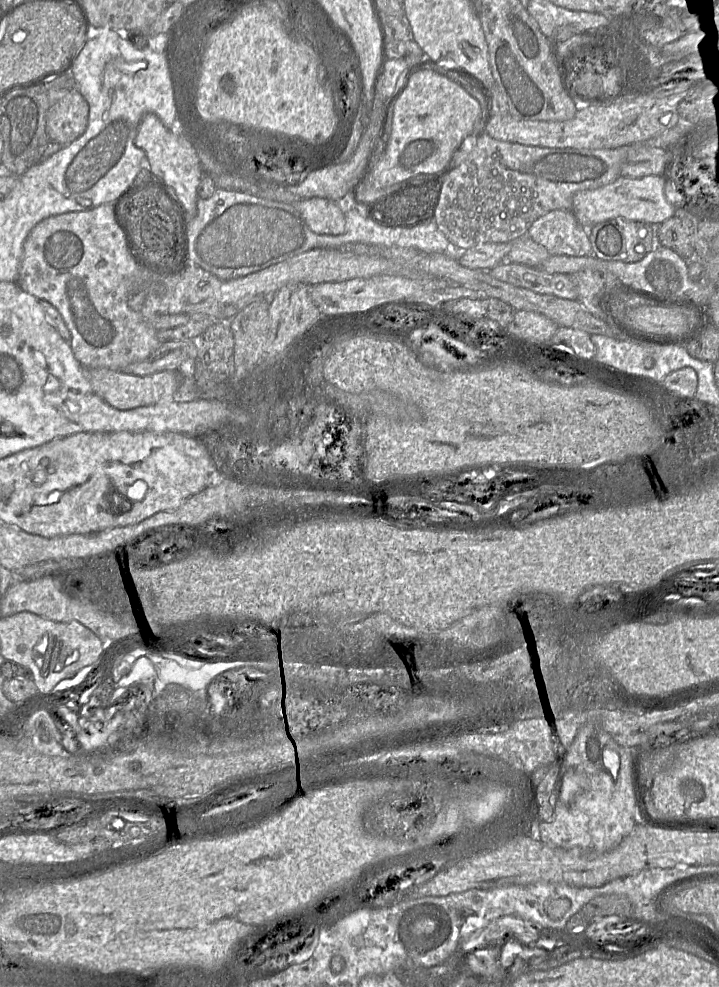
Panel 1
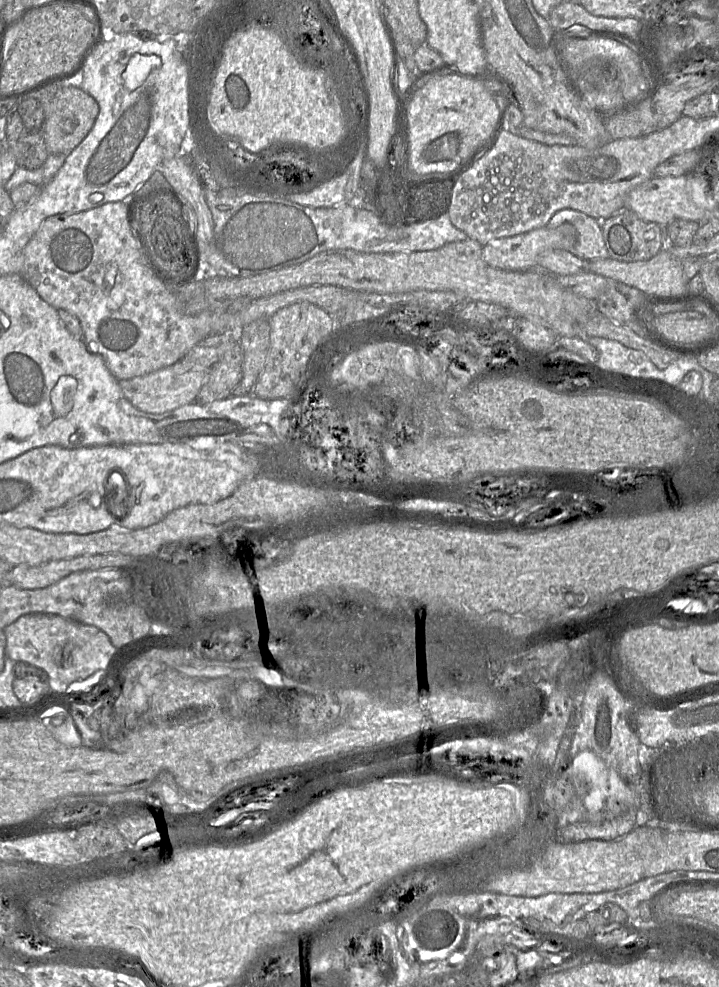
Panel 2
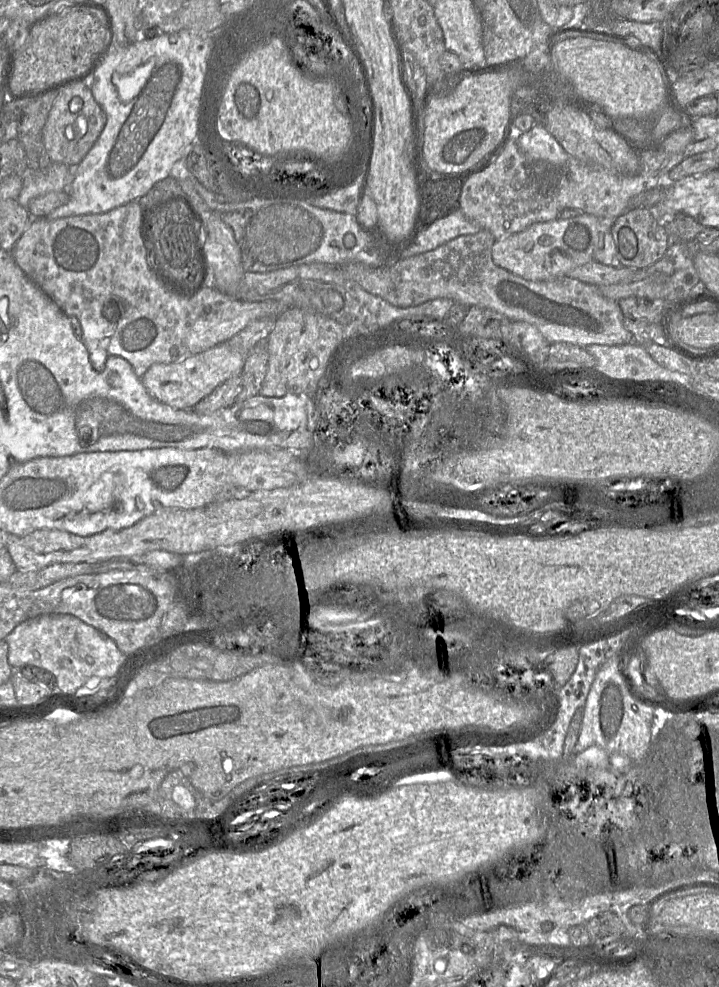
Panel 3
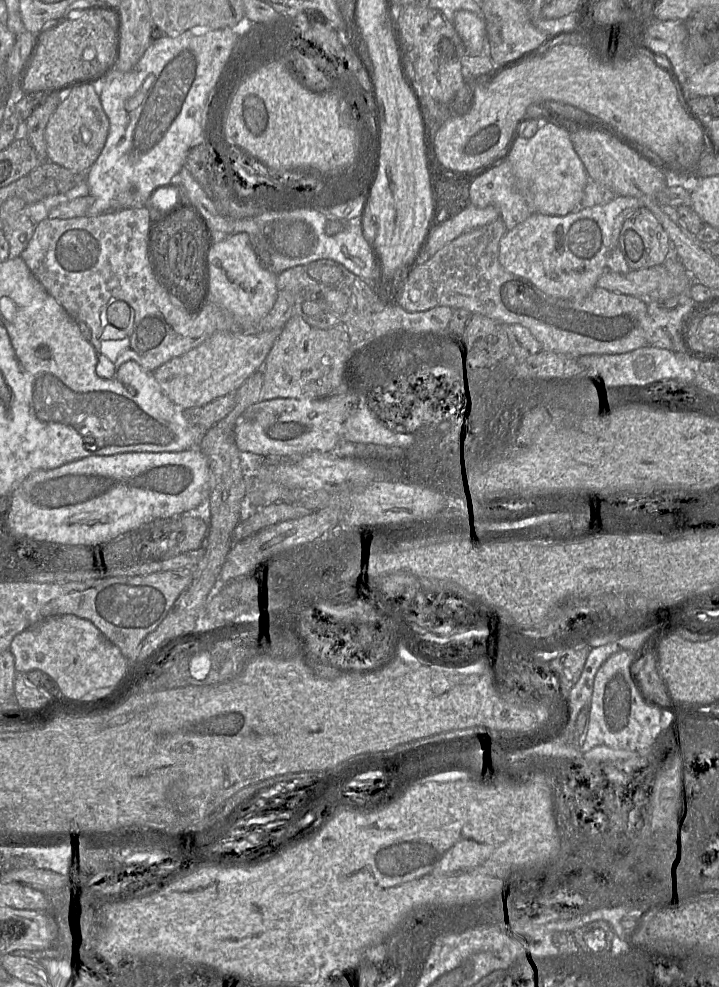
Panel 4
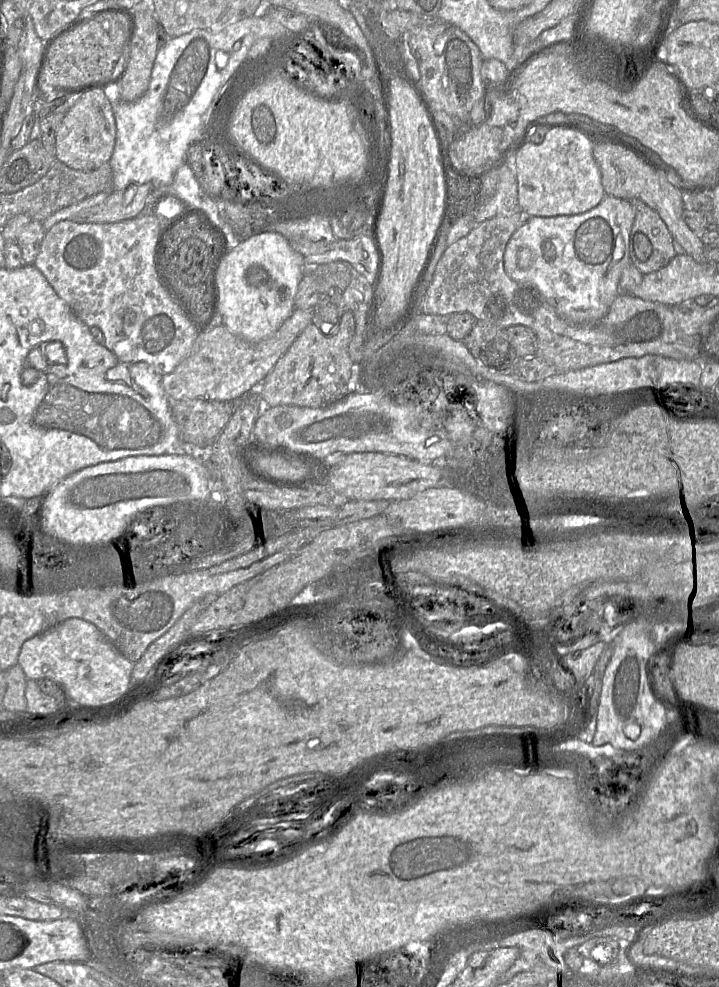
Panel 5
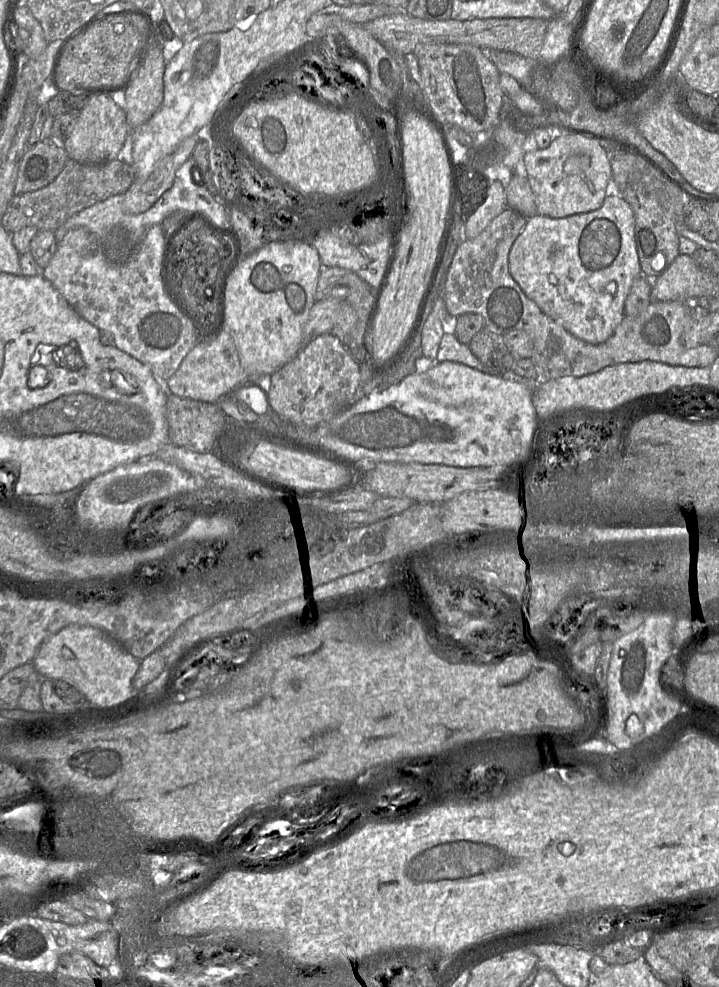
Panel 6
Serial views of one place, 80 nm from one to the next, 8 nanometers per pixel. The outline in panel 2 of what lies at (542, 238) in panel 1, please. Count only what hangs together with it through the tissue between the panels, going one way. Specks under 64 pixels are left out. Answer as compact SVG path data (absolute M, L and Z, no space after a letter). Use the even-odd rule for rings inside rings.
M562 209L552 216L546 226L554 229L564 223L572 224L577 232L576 242L569 251L571 254L586 261L609 258L601 230L602 222L580 211Z

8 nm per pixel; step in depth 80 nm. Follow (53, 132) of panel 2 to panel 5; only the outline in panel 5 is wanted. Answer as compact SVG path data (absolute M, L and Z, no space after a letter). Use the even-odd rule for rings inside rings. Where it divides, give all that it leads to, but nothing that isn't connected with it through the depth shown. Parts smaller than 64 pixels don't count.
M95 88L79 95L76 103L66 112L56 132L55 156L75 170L96 170L108 164L116 140L116 125L112 103L103 89Z

